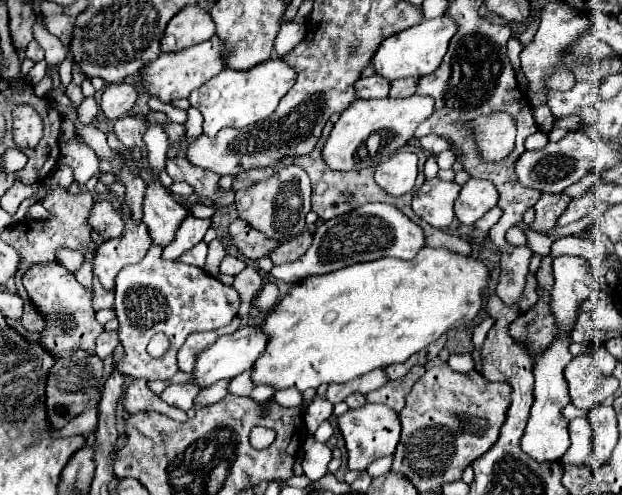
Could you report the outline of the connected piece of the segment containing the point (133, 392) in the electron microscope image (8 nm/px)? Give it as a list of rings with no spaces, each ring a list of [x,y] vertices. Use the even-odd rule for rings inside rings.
[[[136,379],[128,389],[126,389],[126,395],[124,395],[124,409],[128,413],[140,413],[140,411],[158,411],[158,413],[164,413],[168,417],[172,417],[174,421],[180,421],[180,423],[186,423],[188,417],[184,411],[180,409],[174,409],[170,405],[166,405],[156,393],[152,393],[146,385],[144,379]]]

